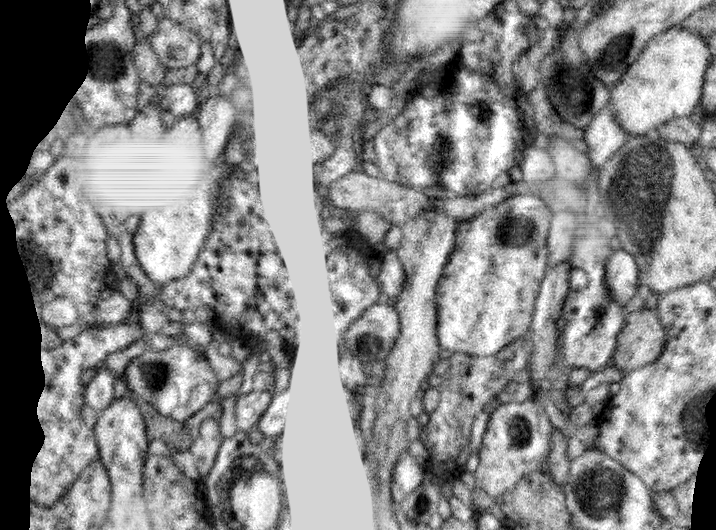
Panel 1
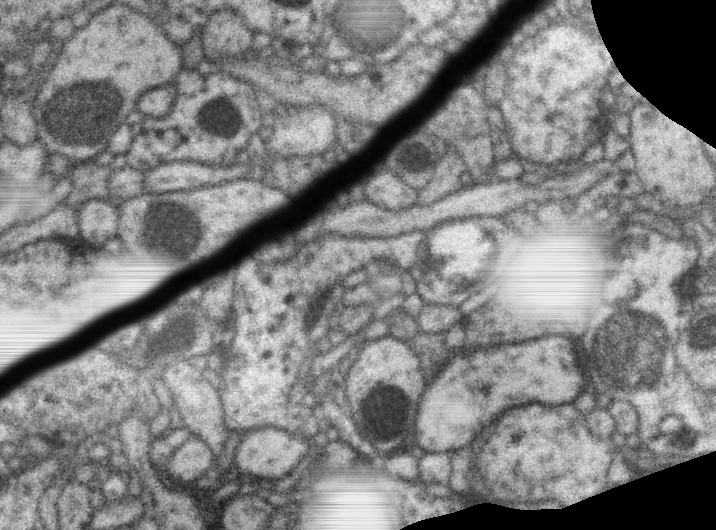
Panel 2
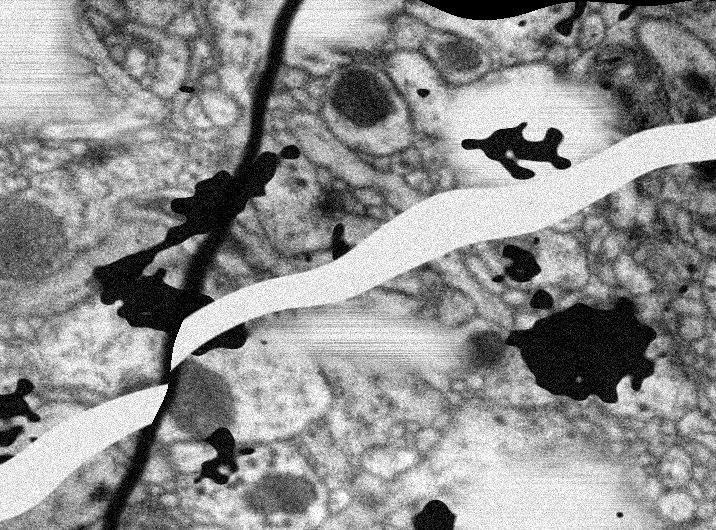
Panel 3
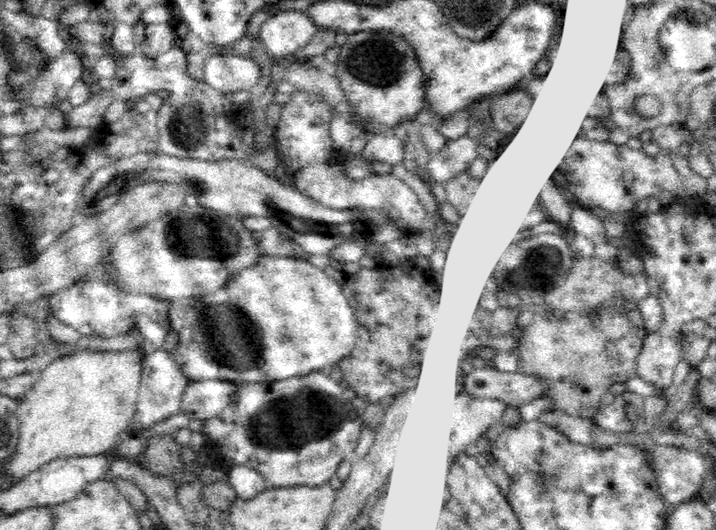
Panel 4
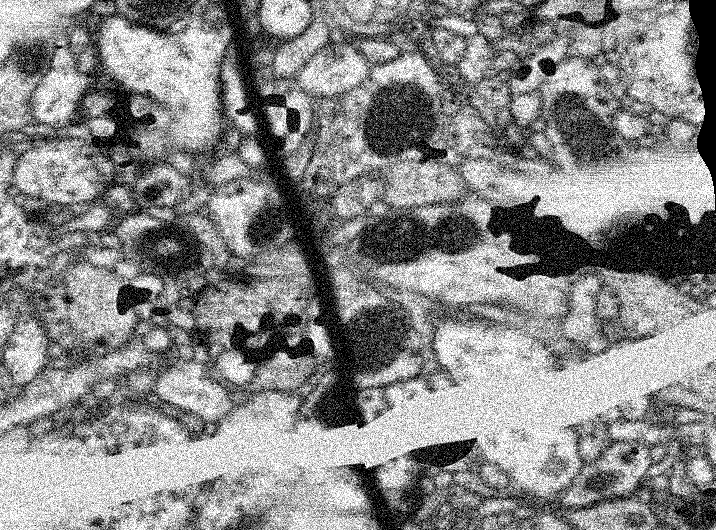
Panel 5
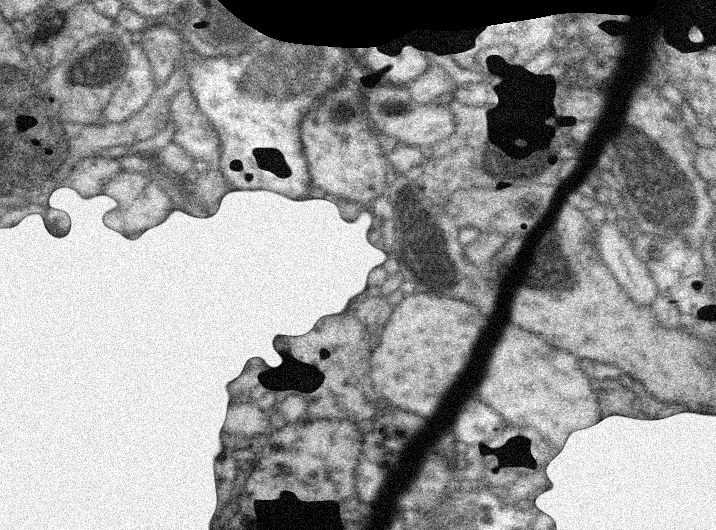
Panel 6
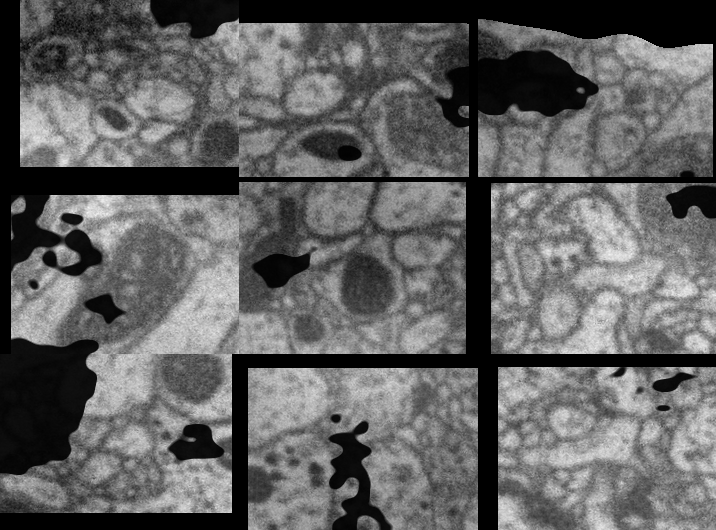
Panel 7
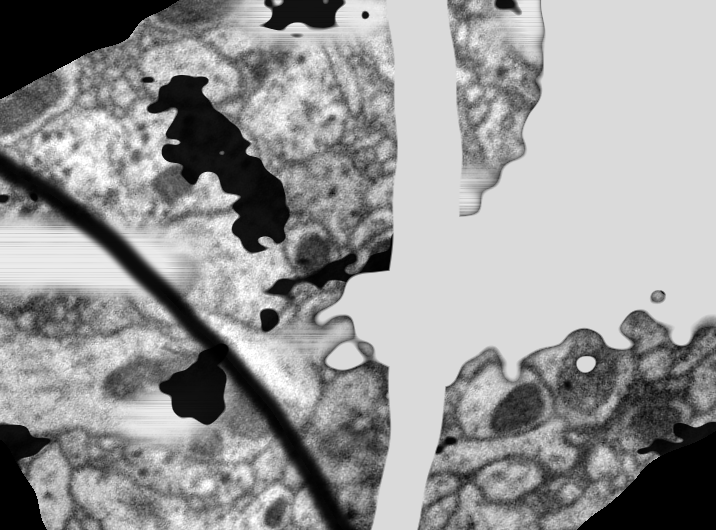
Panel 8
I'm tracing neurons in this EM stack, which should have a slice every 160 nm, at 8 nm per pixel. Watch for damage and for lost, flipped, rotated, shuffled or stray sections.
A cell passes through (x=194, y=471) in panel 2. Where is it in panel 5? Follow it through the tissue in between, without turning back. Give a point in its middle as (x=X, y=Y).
(x=337, y=67)

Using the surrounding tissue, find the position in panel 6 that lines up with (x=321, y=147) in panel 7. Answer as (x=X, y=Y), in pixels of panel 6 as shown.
(x=380, y=106)

